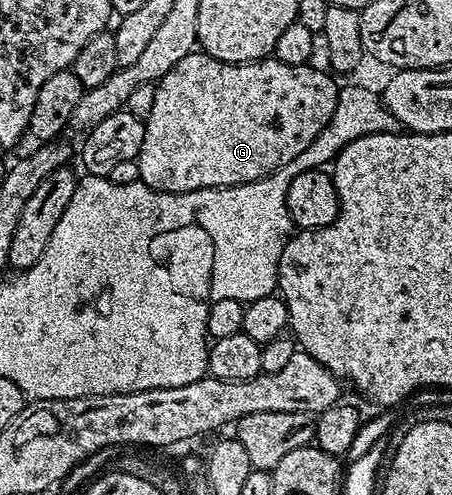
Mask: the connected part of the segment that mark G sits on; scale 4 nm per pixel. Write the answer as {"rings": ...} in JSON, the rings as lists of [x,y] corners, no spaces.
{"rings":[[[194,51],[186,55],[186,59],[182,59],[182,63],[174,66],[155,86],[156,94],[152,97],[152,106],[149,107],[148,117],[146,116],[144,121],[145,141],[138,156],[139,180],[163,193],[189,193],[195,189],[220,189],[224,185],[250,183],[268,177],[275,169],[281,169],[283,165],[302,155],[302,151],[306,151],[310,143],[314,143],[314,139],[324,130],[326,123],[330,123],[334,115],[338,85],[335,85],[322,70],[312,68],[311,64],[287,65],[275,59],[243,63],[220,61],[217,57],[211,57],[209,53],[203,51]]]}

